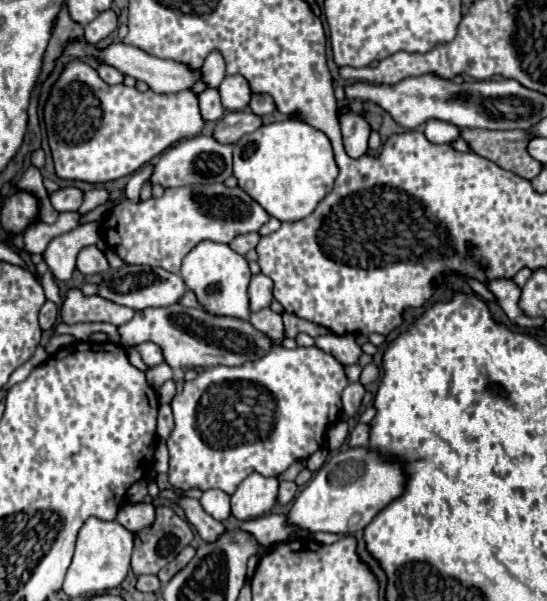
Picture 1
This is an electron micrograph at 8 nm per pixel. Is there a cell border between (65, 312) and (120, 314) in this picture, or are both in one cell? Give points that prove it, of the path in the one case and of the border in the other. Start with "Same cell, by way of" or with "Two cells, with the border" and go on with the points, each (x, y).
Same cell, by way of (74, 304)

